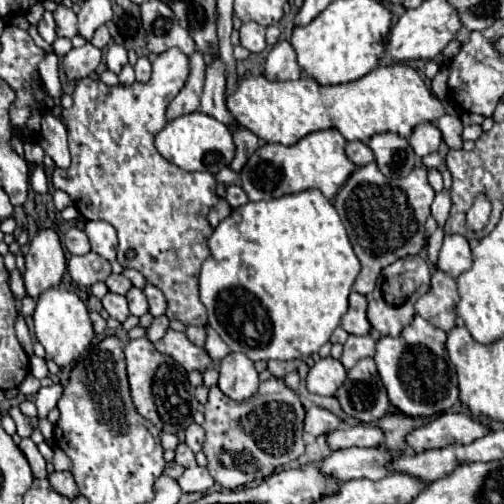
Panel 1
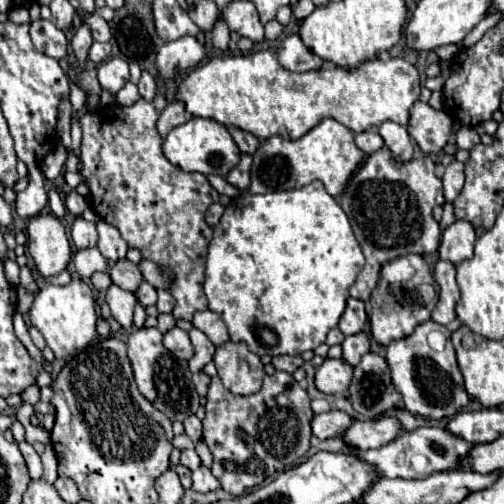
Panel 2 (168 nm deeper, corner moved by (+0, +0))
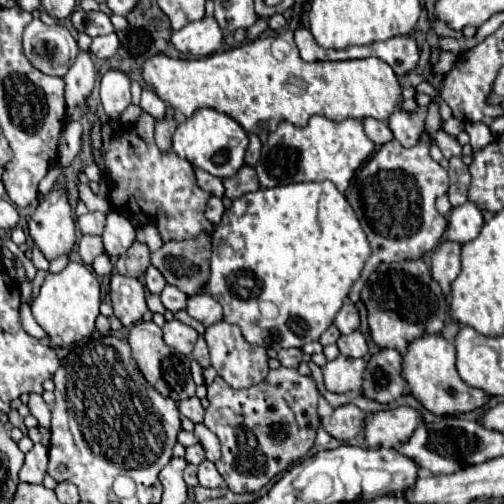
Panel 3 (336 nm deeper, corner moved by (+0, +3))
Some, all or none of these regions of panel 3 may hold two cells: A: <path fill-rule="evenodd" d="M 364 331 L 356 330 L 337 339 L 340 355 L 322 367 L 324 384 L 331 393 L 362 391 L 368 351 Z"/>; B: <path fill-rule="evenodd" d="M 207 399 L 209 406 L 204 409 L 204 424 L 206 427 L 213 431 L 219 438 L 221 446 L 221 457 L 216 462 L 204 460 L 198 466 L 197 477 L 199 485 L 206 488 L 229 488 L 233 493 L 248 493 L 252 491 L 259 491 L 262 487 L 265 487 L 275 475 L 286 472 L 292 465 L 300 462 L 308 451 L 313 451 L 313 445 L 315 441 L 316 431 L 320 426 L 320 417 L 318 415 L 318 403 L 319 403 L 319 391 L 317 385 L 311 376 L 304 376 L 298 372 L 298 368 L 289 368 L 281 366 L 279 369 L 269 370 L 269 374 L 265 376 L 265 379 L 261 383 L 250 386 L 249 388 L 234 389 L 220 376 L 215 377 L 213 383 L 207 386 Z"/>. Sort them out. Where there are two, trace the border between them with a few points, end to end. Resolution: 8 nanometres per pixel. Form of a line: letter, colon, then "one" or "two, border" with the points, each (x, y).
A: two, border (340, 354), (354, 357), (367, 358)
B: two, border (215, 462), (216, 470), (224, 480), (226, 487)

